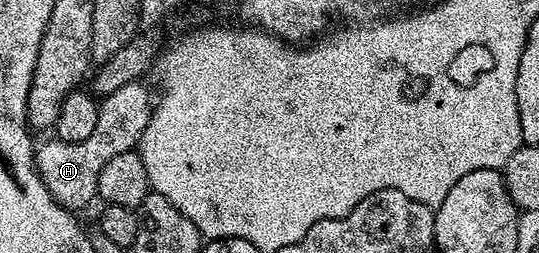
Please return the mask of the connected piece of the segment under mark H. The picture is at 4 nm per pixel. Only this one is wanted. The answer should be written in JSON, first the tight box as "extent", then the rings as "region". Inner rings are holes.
{"extent":[36,80,154,211],"region":[[[139,80],[126,83],[113,94],[106,94],[100,101],[100,114],[94,132],[82,143],[66,143],[51,139],[36,150],[36,170],[50,195],[69,211],[84,209],[93,200],[97,200],[98,175],[102,167],[114,159],[114,155],[133,152],[139,146],[142,135],[152,118],[154,97],[148,94],[146,86]]]}

